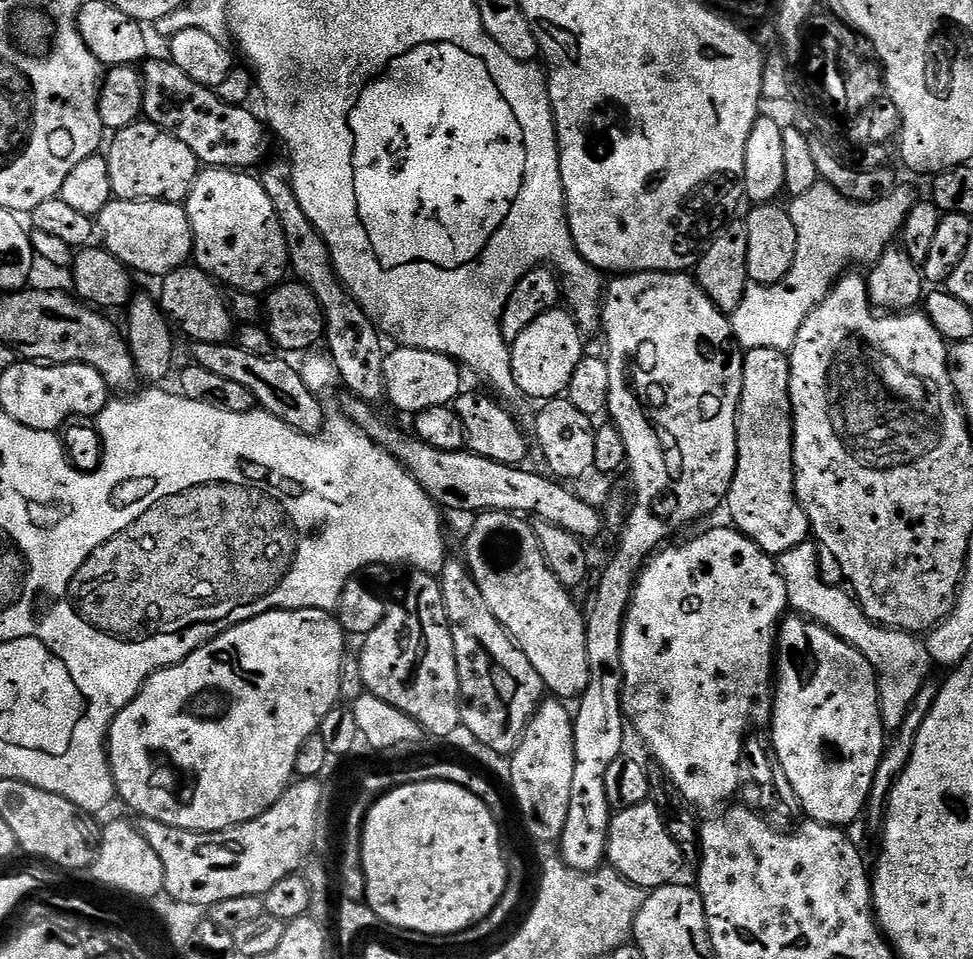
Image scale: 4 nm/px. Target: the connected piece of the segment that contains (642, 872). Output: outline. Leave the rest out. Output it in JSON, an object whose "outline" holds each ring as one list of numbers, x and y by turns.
{"outline":[[649,802,630,806,630,810,615,813,609,822,607,863,618,875,639,888,651,890,673,883,685,863,684,853,670,838,666,830,664,815]]}

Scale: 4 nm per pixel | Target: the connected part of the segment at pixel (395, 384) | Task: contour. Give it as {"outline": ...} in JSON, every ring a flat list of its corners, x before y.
{"outline":[[396,346,384,357,384,377,388,383,387,403,392,403,400,412,415,414,431,408,447,408,455,401,462,391,460,385,461,365,450,356,444,356,441,352,427,352,421,348,405,348]]}

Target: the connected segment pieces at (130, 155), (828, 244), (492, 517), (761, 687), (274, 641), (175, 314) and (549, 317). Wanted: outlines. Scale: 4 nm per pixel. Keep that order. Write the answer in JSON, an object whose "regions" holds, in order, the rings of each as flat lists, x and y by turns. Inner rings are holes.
{"regions":[[[137,122,119,129,106,148,110,166,110,186,117,200,165,200,171,204,184,204,196,177,202,171,199,158,178,142,174,134,162,130,157,124]],[[825,182,806,190,806,194,791,197,788,213,794,222,794,230,798,230,798,250,794,250,794,266,790,266,786,278,779,284,752,284,745,290,738,310,730,313,732,335,741,349,773,348,785,354,791,352,802,322,815,310,817,304,824,301,833,284,849,271,848,264,868,266,877,260,888,249,888,245,901,235,904,220,914,203,914,197,908,188,900,188,873,204,859,204,858,201,847,198,843,191]],[[493,510,479,513,473,520,476,521,464,544,468,551,466,563,474,582,478,582,478,590,482,590,482,598,486,598,486,606,494,610,494,618,498,618,522,654,530,658,530,666,538,670,545,689,561,701,575,701,590,682,590,662,586,662,585,613,572,601,573,593,564,588,550,570,535,527,523,515]],[[727,526,728,528,712,528,709,532,704,532,701,536,696,536,693,540,685,542,681,548,668,548,665,547,663,550,657,551,655,555,651,557,645,563,641,573,640,579,637,583,636,589,632,592,632,604,628,608,628,616,624,620,624,629,622,630,622,674,624,675,624,715,627,723,632,724,636,727,638,735,644,739,646,747,652,751,652,756,655,763,664,771,664,775,672,781,673,788,676,789,679,795,683,796,688,801,689,805,693,809,699,810,701,813,710,814,714,808,723,809,725,805,729,803,728,799,735,794,740,788,740,759,744,756,744,739,748,736,748,728,752,728,755,724,767,725,772,718,772,705,774,703,774,661,776,658,776,633,778,631,778,625,782,617,789,611,788,606,788,595,786,594,786,582,782,578,777,561,773,557,769,556,768,553,763,552,758,545,753,542,750,538,746,538,742,533,737,532,735,527]],[[281,608,275,612,267,612,261,616,250,618,246,622,242,622,238,626,234,626,222,634,218,634,213,640,206,641,198,650,191,652,182,662,178,662,169,668,158,670,152,676,149,676,148,681,142,686,142,690,114,718,114,722,108,731,108,743,106,747,108,750,110,770,112,771,114,782,116,783,117,797,119,797,121,801,124,799,125,802,136,811,135,815,137,817,145,816,146,818,154,818,166,826,174,826,175,828,181,828,182,830,194,830,195,832,221,832,227,828,233,828,239,824,250,822,254,818,258,818,266,810,270,810,274,806,274,802,278,802,278,798,282,798,282,794,293,783,294,777,296,776,298,750,302,750,302,742,306,742,306,738,317,735,320,731,320,724,326,718,326,714,330,714,330,710,337,707,338,701,340,700,342,662,346,655,344,640,346,641,346,633,344,629,340,627,339,619,337,619,332,612,323,612,317,608,299,608,298,610,286,610,285,608]],[[195,266,175,268,159,281,160,296,158,303,164,309,164,315,177,329,189,336,189,341,205,344,226,344,233,339,234,319,228,308,225,293,218,287,217,281]],[[557,306,542,314,542,318,534,318,534,322,530,322,510,344,514,382,521,393,532,400,547,402,563,397,570,386,570,378,574,378,574,369,586,355,584,340,580,337,581,325,576,323,571,311,563,312,562,309]]]}

